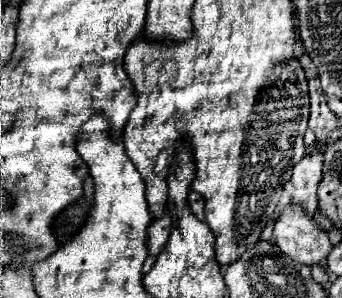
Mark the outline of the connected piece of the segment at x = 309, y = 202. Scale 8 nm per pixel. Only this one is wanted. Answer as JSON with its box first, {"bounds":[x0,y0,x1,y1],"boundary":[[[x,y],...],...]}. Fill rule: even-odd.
{"bounds":[292,144,324,216],"boundary":[[[312,144],[306,150],[304,158],[292,168],[292,184],[294,184],[292,198],[300,200],[300,204],[306,208],[310,216],[318,210],[318,184],[324,164],[322,158],[324,158],[324,148]]]}

